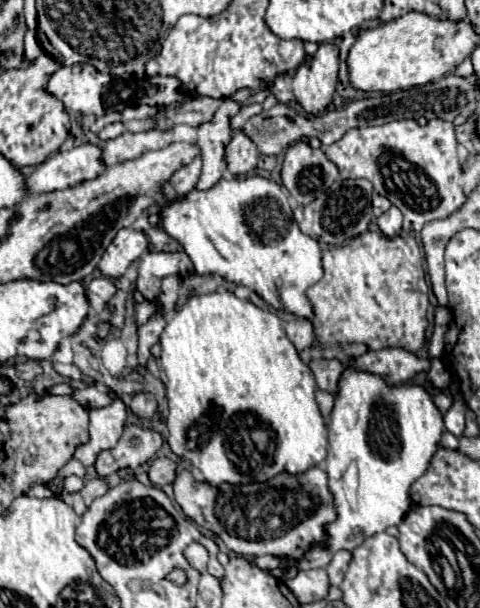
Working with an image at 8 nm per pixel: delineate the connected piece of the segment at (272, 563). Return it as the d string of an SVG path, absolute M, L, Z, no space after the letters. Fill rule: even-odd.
M259 556L253 560L253 564L257 564L263 570L275 570L281 566L281 560L277 556Z

